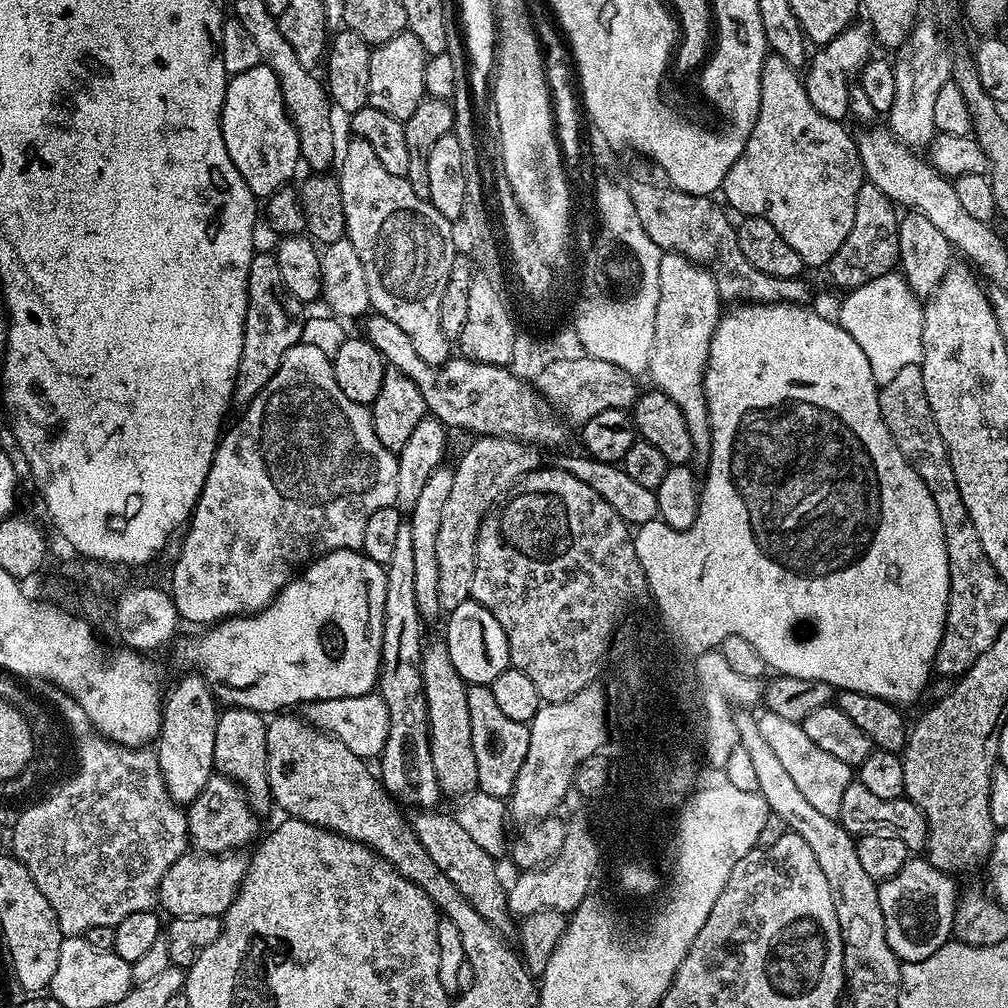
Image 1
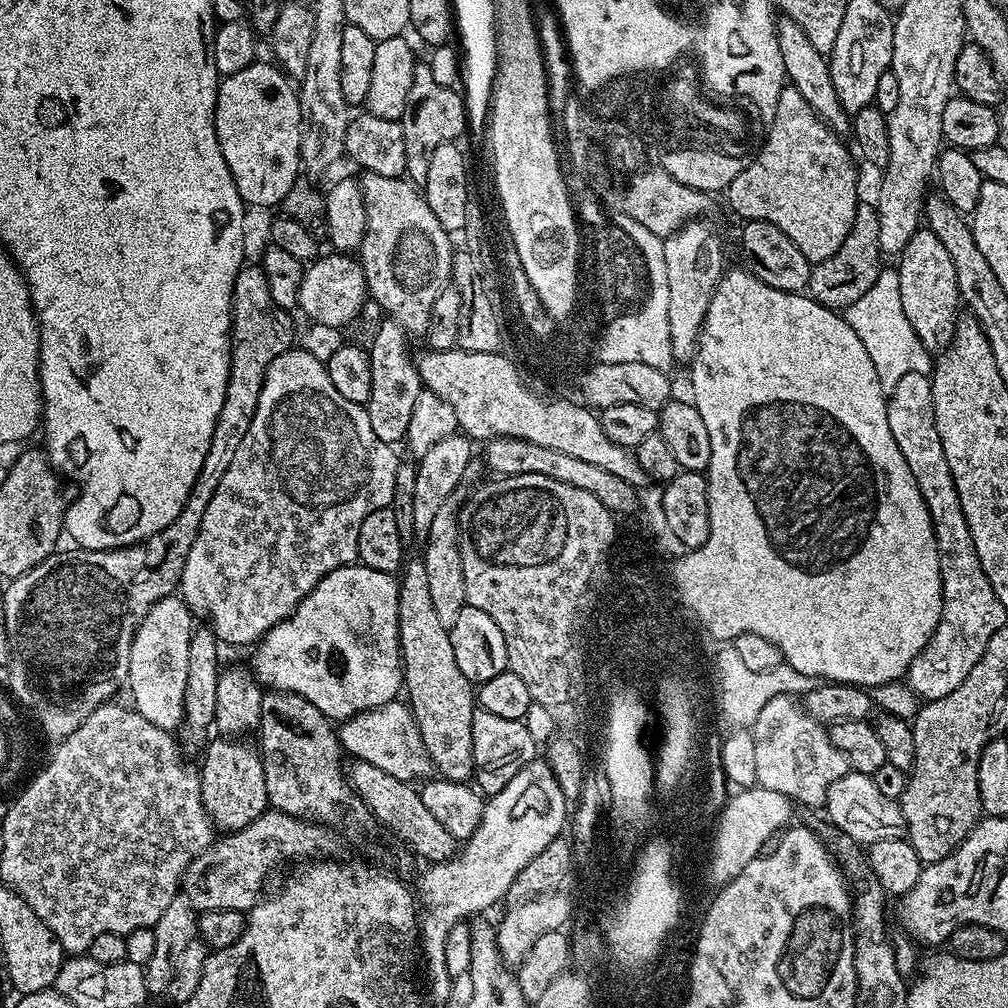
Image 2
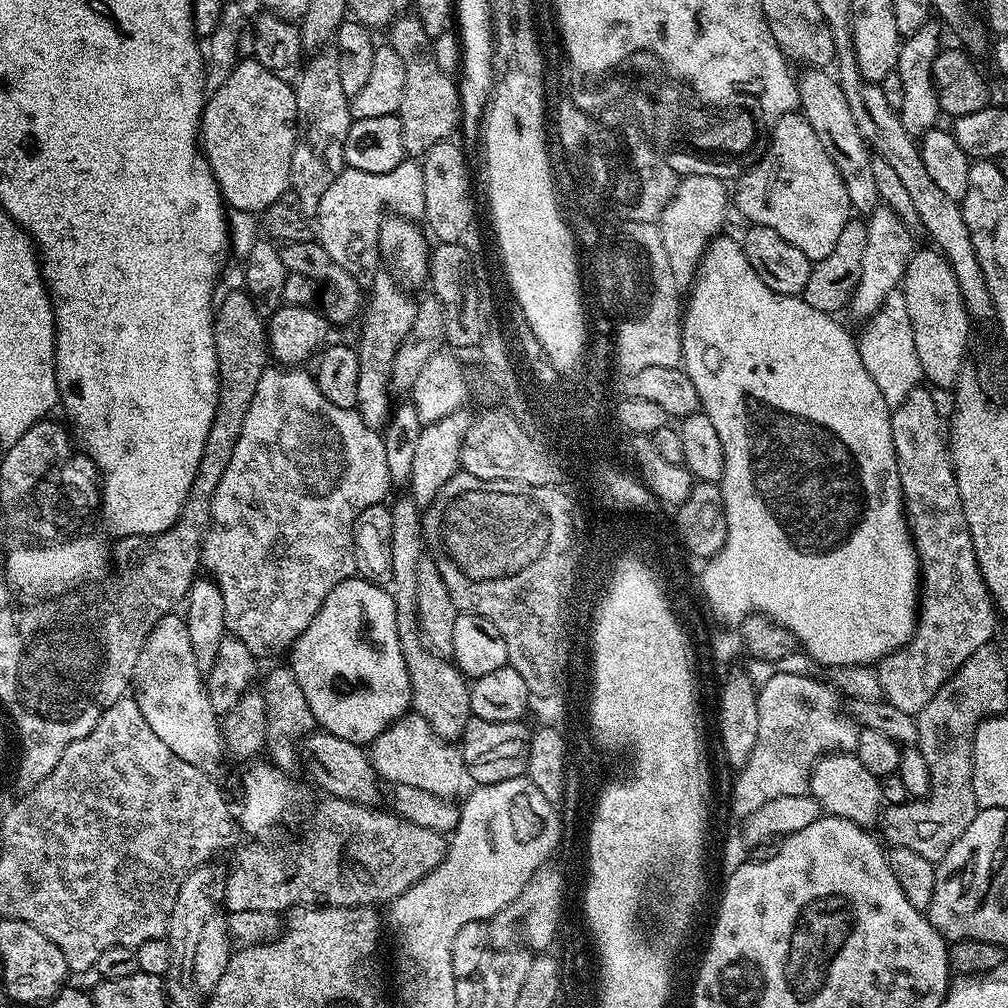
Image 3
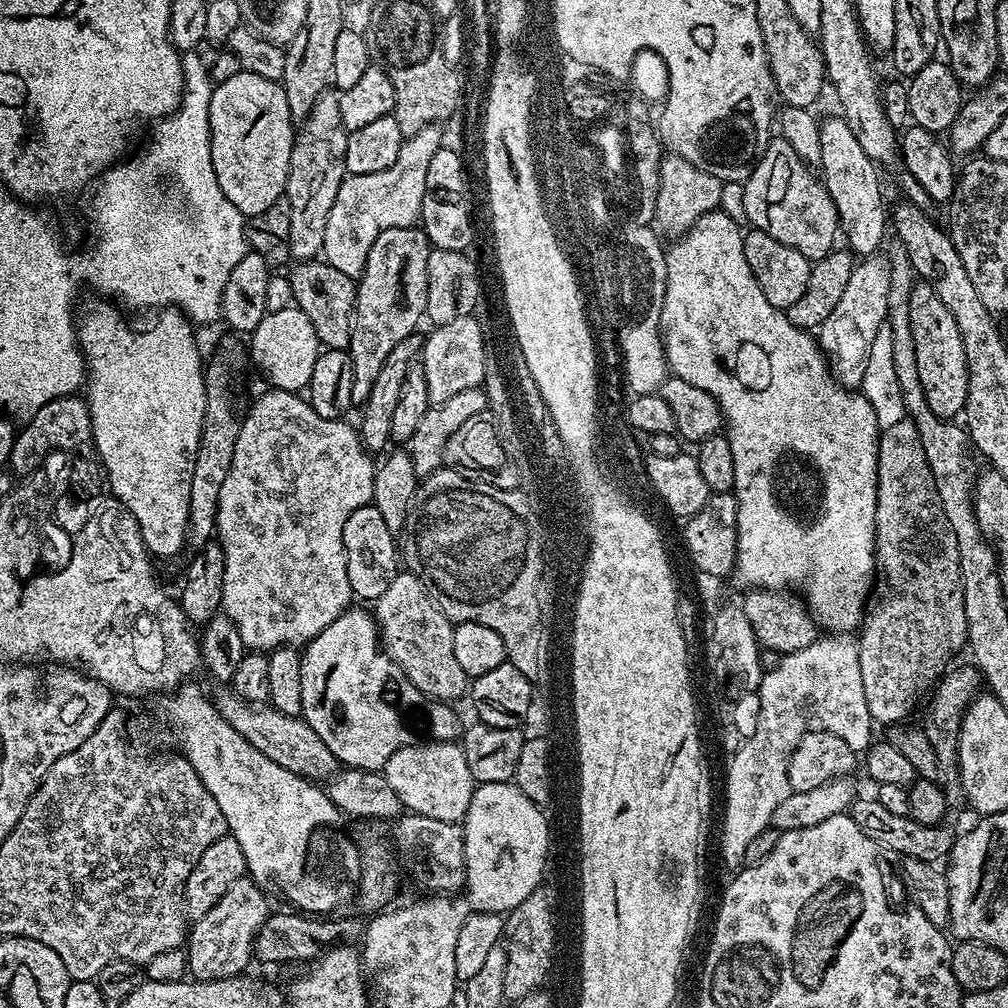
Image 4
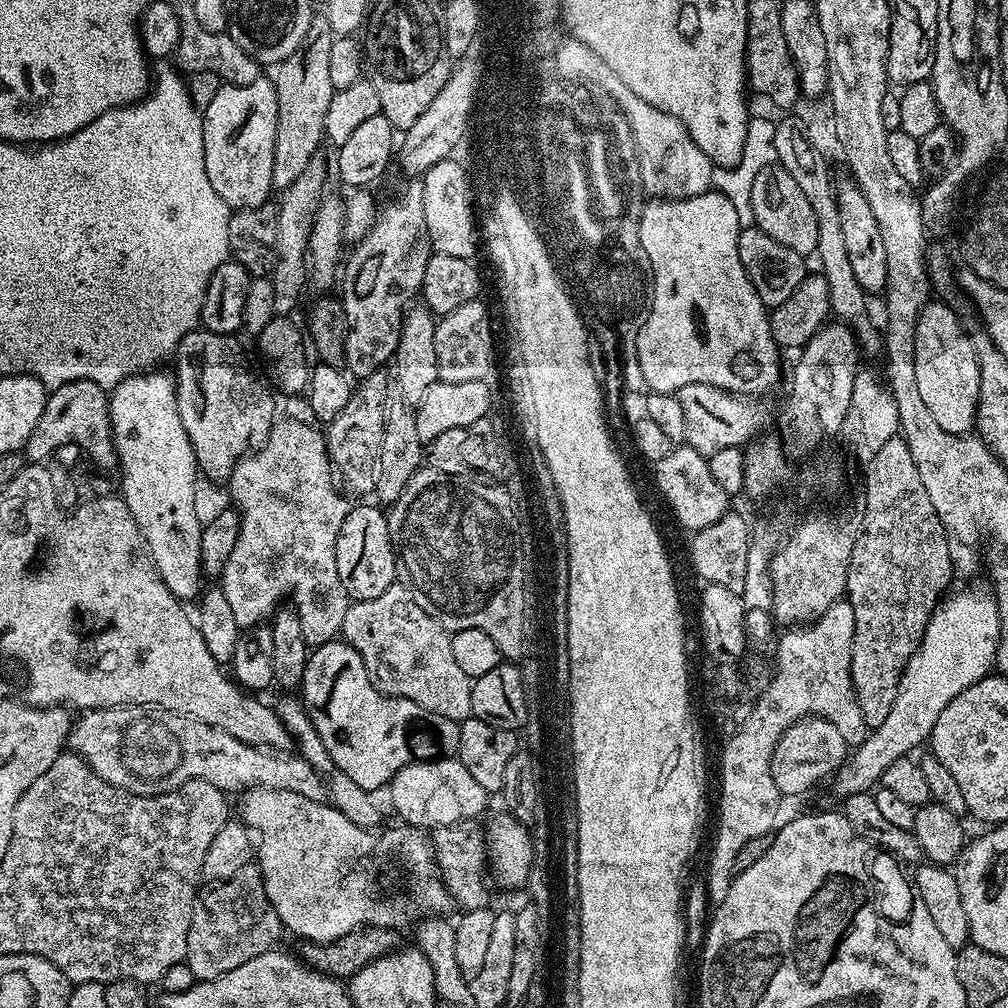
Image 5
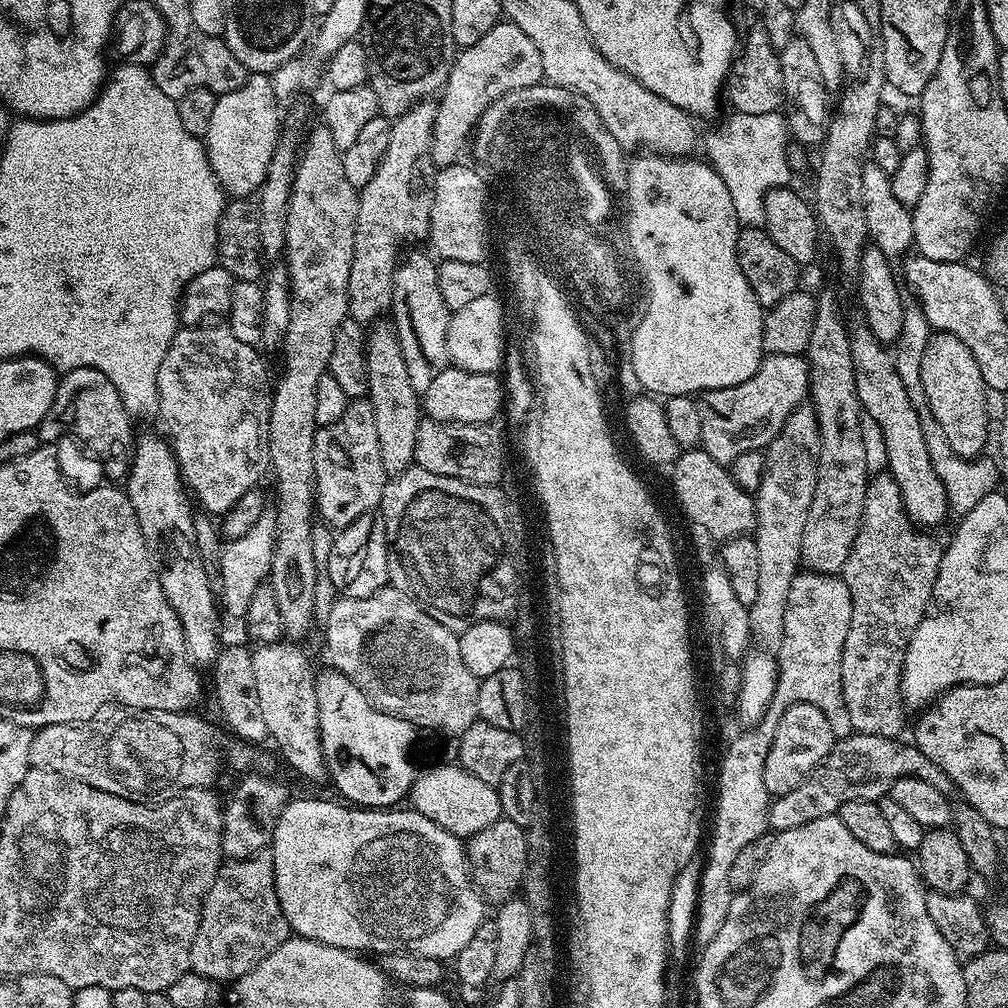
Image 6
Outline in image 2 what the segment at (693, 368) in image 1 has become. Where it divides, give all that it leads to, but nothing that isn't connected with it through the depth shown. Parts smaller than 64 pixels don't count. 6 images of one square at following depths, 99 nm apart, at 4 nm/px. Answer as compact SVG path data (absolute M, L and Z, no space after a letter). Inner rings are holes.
M707 219L688 221L672 236L663 237L667 289L670 290L669 326L673 354L677 361L691 361L696 355L700 328L710 306L710 298L720 285L720 277L726 271L724 252L716 232L707 224Z

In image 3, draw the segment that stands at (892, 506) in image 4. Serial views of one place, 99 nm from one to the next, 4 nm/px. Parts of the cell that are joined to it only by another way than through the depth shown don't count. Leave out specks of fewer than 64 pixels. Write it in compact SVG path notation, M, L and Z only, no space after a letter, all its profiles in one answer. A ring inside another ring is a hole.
M914 387L910 390L910 394L906 394L906 402L899 404L892 412L892 437L894 438L894 450L896 451L896 461L898 462L898 478L900 479L902 494L904 495L904 514L908 518L908 530L912 533L912 544L916 547L916 557L920 559L920 603L916 617L916 633L912 635L903 648L900 648L897 652L890 653L889 656L885 656L883 660L879 661L878 675L880 677L883 699L892 706L898 706L898 710L906 710L913 714L924 709L926 702L930 702L930 698L934 698L934 694L938 694L940 687L949 680L952 673L964 665L966 658L970 658L970 654L974 654L974 650L985 647L991 641L988 639L995 632L996 620L998 621L998 609L992 603L992 596L988 593L988 587L984 584L980 567L976 561L974 542L970 538L970 530L966 526L966 518L964 517L962 502L958 494L958 482L952 469L950 453L946 447L946 438L942 433L942 428L940 432L940 412L936 409L936 400L931 394L933 395L927 387Z

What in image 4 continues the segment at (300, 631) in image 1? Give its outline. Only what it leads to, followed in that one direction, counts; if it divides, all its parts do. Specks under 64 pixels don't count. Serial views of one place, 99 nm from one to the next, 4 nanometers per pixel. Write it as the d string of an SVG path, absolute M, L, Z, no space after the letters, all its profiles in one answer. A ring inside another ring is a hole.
M360 606L349 607L347 612L330 622L322 634L303 645L302 698L304 711L302 718L330 746L330 754L341 765L361 768L364 772L380 772L386 766L390 754L406 746L417 743L421 738L432 742L456 742L462 736L460 716L448 702L426 702L423 692L408 681L408 675L382 647L375 615L363 612Z

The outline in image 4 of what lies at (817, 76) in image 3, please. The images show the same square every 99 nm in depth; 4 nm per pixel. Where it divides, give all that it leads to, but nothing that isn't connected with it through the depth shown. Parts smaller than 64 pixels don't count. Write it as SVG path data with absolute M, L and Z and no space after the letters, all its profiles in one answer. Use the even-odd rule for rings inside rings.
M843 115L831 116L820 125L822 154L818 165L819 175L824 181L824 188L836 207L840 219L840 232L848 239L847 247L857 257L874 256L881 251L880 243L884 240L884 231L890 228L890 212L884 209L884 192L880 189L878 166L858 146L854 130L844 121Z

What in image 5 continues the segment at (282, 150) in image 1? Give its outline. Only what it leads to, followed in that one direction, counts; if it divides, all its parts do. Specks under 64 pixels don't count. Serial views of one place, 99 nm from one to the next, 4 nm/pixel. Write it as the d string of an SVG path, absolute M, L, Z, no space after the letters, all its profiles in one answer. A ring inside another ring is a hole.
M261 78L250 82L250 86L221 83L210 106L202 109L202 119L206 178L210 178L214 194L218 194L218 198L222 198L222 202L226 202L232 210L257 208L260 204L269 203L268 195L274 192L274 138L278 130L278 98L271 79Z

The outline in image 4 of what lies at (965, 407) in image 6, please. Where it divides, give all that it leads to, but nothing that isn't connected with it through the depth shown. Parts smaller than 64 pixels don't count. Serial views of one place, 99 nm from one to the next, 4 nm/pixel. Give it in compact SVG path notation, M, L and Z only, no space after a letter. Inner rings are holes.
M923 282L913 283L908 309L910 310L910 334L914 334L914 354L918 354L918 378L922 382L926 402L930 410L934 410L934 414L942 417L943 420L959 417L963 413L968 393L968 363L966 350L962 350L962 334L958 334L958 322L954 322L954 314L946 310L942 298L938 298L938 294L934 294L934 290Z

